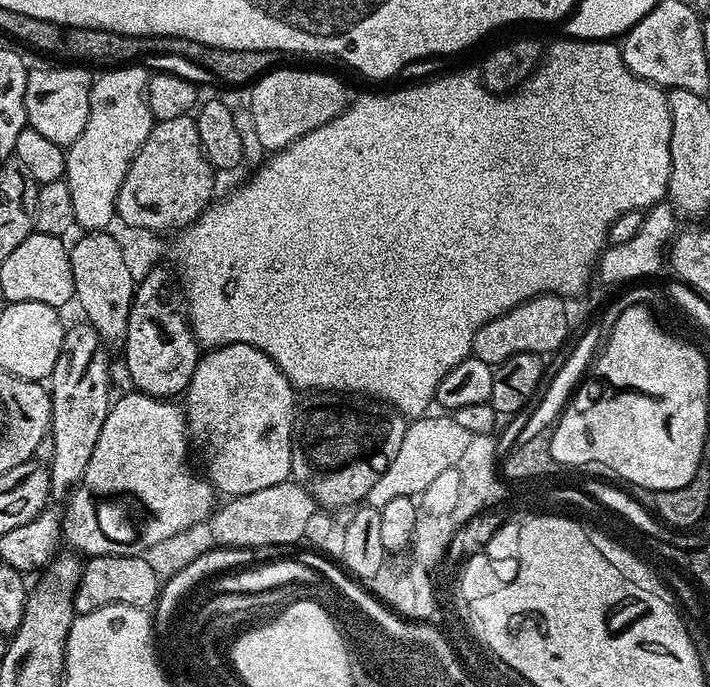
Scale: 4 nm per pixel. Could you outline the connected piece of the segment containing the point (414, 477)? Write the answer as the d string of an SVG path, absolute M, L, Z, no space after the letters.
M428 414L423 417L417 417L409 423L406 434L403 435L402 443L398 448L398 454L392 459L390 466L383 472L378 482L368 491L366 502L369 507L380 509L393 498L419 497L438 475L464 458L466 449L472 443L473 436L470 435L468 430L465 430L464 427L458 424L454 416L448 414L440 414L444 416L432 415Z

